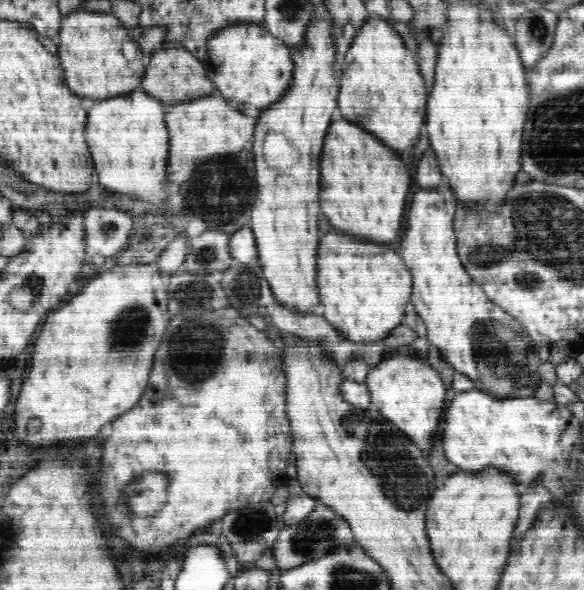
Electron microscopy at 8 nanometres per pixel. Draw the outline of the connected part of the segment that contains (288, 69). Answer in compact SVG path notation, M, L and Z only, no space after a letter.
M241 23L222 28L209 36L206 47L207 56L202 60L202 64L207 70L209 80L212 80L216 86L217 92L229 102L240 101L261 112L263 108L271 107L283 99L288 88L292 86L295 64L290 55L290 48L285 46L281 39L269 34L264 24Z

